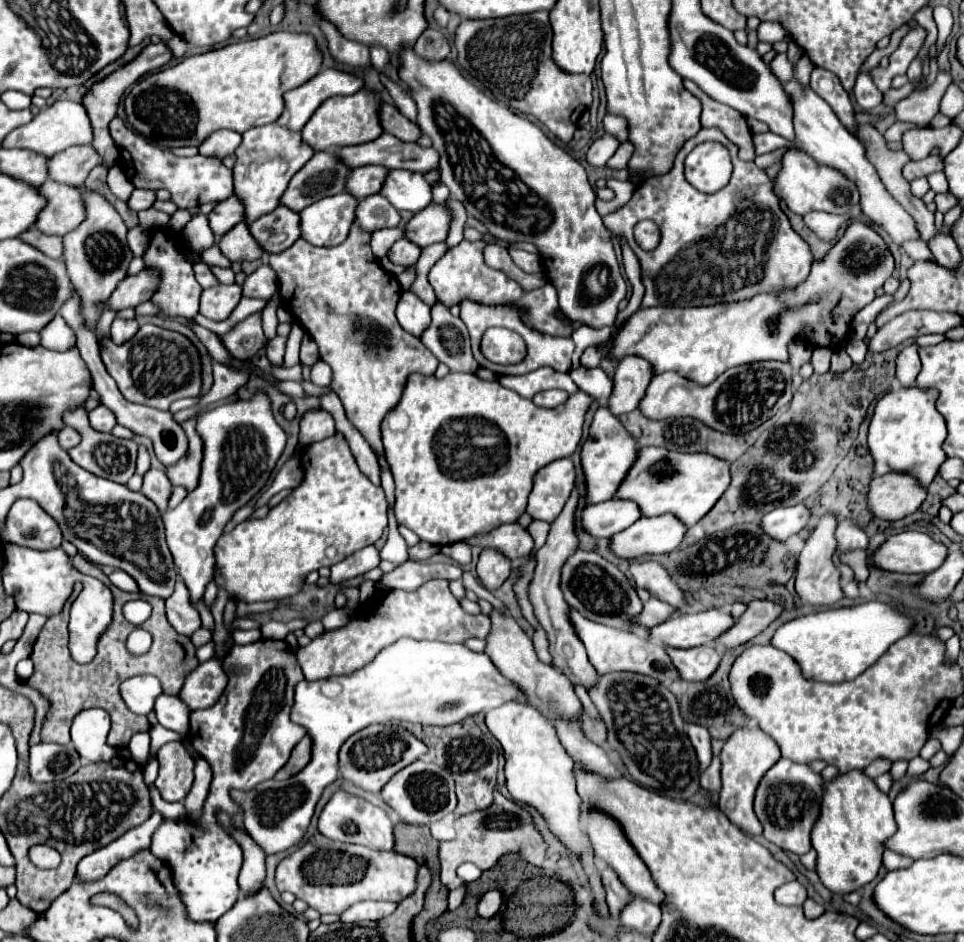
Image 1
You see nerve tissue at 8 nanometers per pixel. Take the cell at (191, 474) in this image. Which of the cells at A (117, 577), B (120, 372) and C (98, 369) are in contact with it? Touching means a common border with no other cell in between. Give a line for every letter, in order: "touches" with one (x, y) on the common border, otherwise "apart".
A: apart
B: apart
C: touches (186, 448)

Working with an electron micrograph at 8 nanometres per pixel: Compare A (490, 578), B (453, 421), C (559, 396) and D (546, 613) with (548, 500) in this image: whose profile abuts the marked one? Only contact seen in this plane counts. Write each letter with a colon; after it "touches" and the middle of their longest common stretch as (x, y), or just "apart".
A: apart
B: touches (536, 473)
C: apart
D: touches (564, 505)

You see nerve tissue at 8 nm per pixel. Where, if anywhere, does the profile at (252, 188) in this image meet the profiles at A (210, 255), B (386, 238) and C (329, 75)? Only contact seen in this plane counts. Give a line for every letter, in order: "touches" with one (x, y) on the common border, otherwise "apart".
A: apart
B: apart
C: touches (287, 126)

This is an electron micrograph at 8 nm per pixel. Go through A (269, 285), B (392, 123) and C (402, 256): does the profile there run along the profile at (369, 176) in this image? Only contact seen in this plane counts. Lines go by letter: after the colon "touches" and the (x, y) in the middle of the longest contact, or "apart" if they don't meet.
A: apart
B: apart
C: apart

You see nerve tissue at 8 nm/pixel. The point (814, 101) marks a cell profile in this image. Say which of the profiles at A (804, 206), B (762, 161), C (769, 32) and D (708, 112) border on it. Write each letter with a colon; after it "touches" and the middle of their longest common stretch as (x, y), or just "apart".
A: touches (831, 166)
B: touches (771, 151)
C: apart
D: touches (752, 144)

